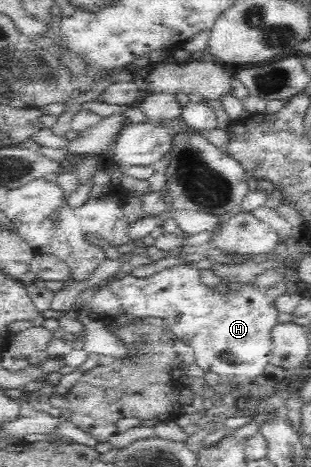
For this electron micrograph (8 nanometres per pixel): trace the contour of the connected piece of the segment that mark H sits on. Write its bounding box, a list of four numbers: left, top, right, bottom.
[110,265,278,379]

